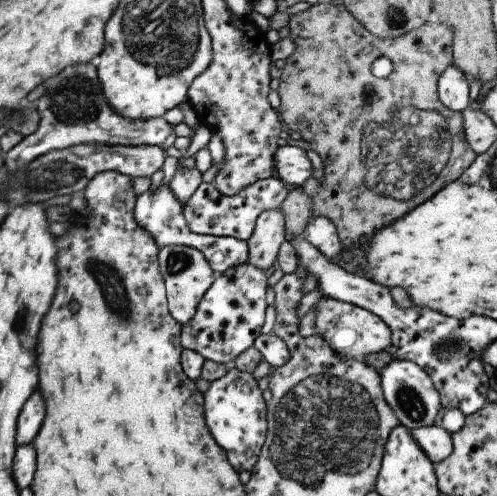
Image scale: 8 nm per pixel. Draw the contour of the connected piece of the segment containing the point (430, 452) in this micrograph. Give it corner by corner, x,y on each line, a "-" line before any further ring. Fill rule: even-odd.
430,425
412,429
409,433
433,463
444,460
453,451
451,434
442,427

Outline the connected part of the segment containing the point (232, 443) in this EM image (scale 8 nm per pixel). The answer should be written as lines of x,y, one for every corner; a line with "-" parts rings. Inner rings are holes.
230,364
226,376
212,381
204,395
204,414
207,427
212,433
213,439
220,448
226,451
230,464
240,473
242,470
251,472
258,460
261,448
267,437
267,409
270,406
262,397
262,391
258,387
258,381
252,373
240,372
234,364

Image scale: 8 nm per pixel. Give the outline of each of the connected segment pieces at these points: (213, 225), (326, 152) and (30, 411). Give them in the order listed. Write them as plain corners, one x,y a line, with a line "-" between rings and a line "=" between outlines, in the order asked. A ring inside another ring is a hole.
277,175
257,180
232,196
222,194
216,188
214,182
206,183
202,181
185,202
183,215
191,231
195,233
234,237
246,241
262,212
271,210
281,212
282,203
289,191
290,189
=
336,1
310,5
306,11
291,15
287,25
290,27
289,37
292,38
296,48
290,56
285,58
286,64
282,70
279,89
277,90
281,98
281,105
277,112
284,127
289,132
300,132
301,138
310,142
310,148
320,155
323,162
322,182
318,181
317,192
311,198
313,202
311,219
316,217
329,218
336,225
338,236
347,251
358,247
363,248
372,240
373,234
379,228
401,219
407,212
434,196
441,188
458,180
458,177
462,176
466,168
476,160
477,154
470,148
465,137
463,114
460,111
446,108
442,104
437,91
437,82
441,72
454,62
453,30
450,25
432,19
426,21
420,28
400,36
380,38
368,32
341,2
-
380,56
390,58
394,65
392,72
386,78
378,78
372,74
372,63
=
34,392
30,400
26,400
20,418
18,418
18,426
16,433
16,446
30,444
32,438
40,432
42,420
46,416
46,408
42,404
42,396
40,392

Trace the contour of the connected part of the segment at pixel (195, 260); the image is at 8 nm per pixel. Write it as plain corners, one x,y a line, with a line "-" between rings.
166,245
159,250
159,269
165,279
167,303
170,314
181,324
185,325
196,312
200,299
210,288
216,278
216,273
197,248
182,245

